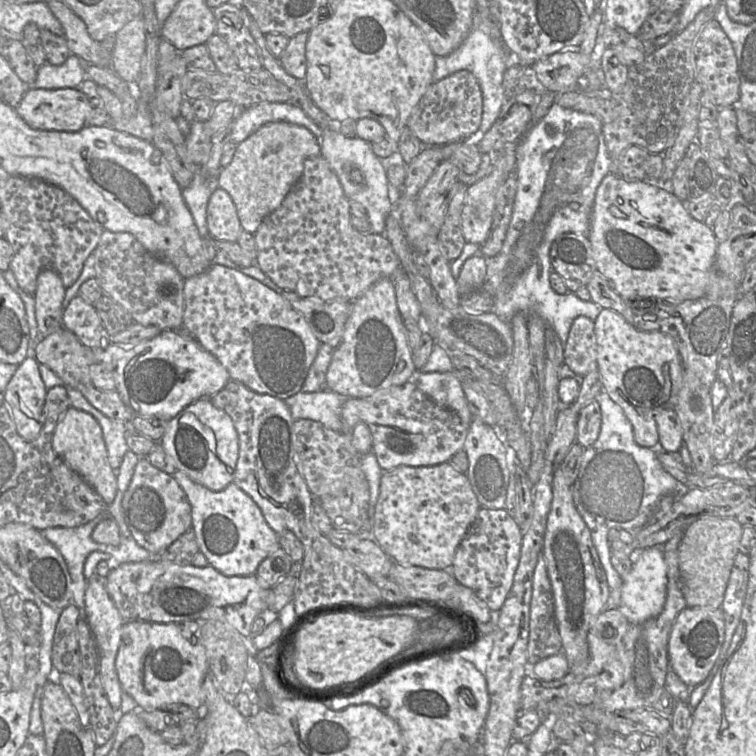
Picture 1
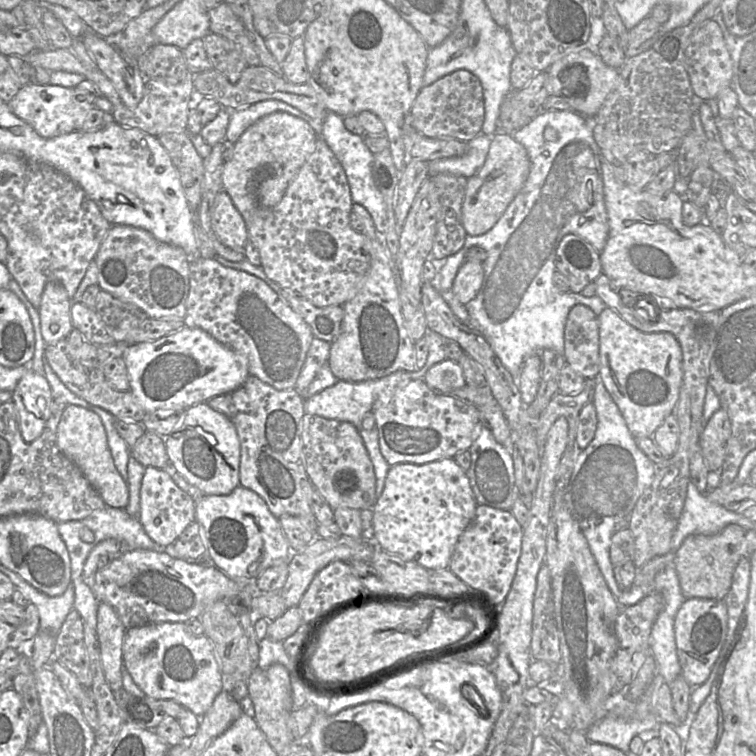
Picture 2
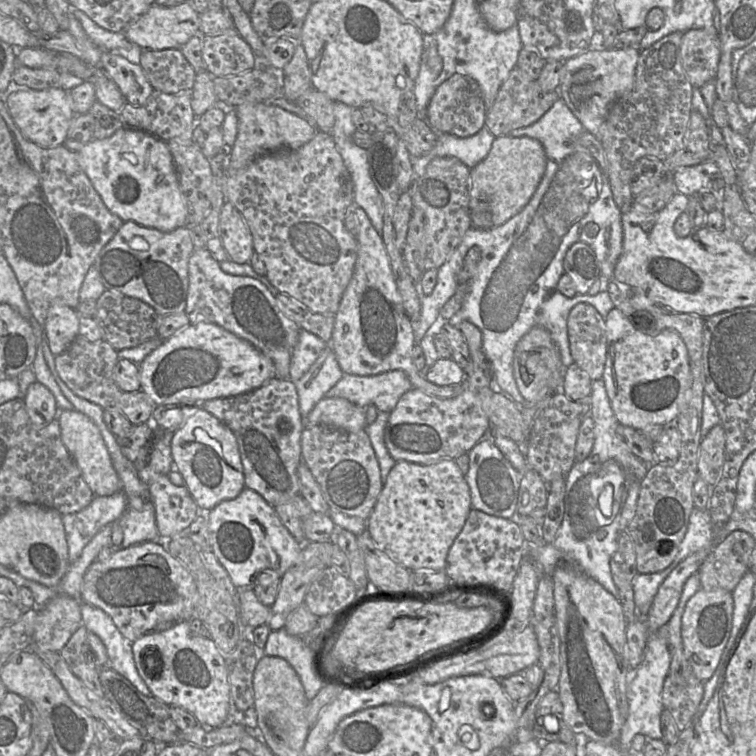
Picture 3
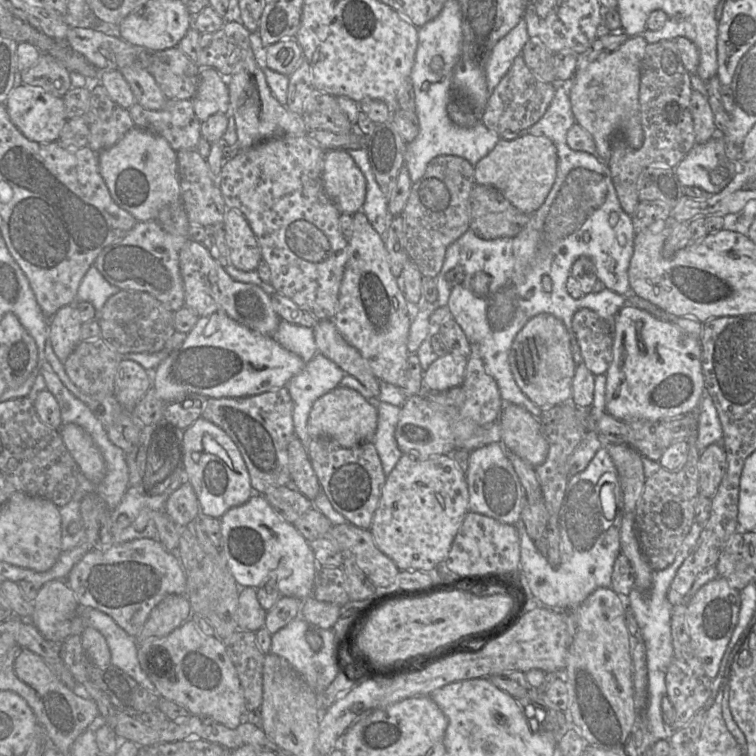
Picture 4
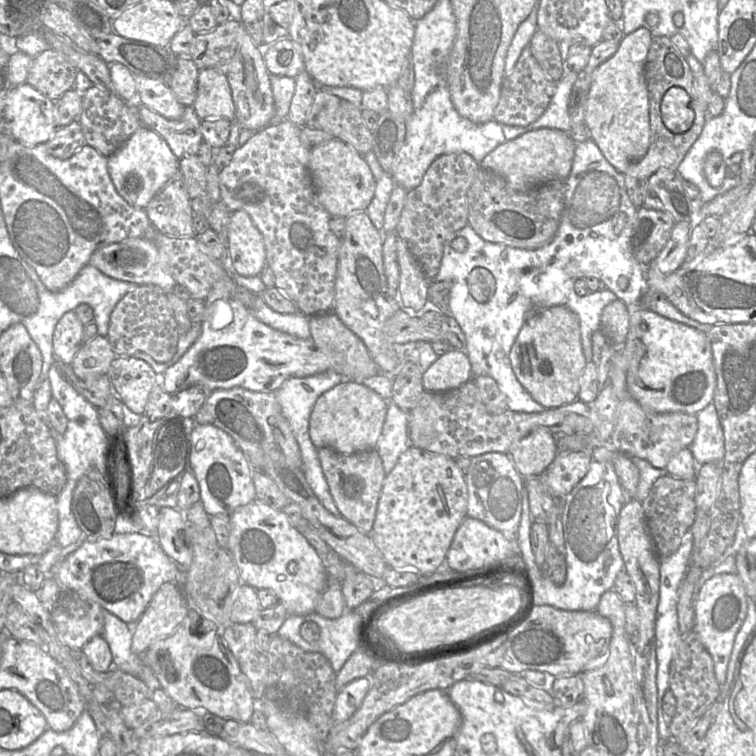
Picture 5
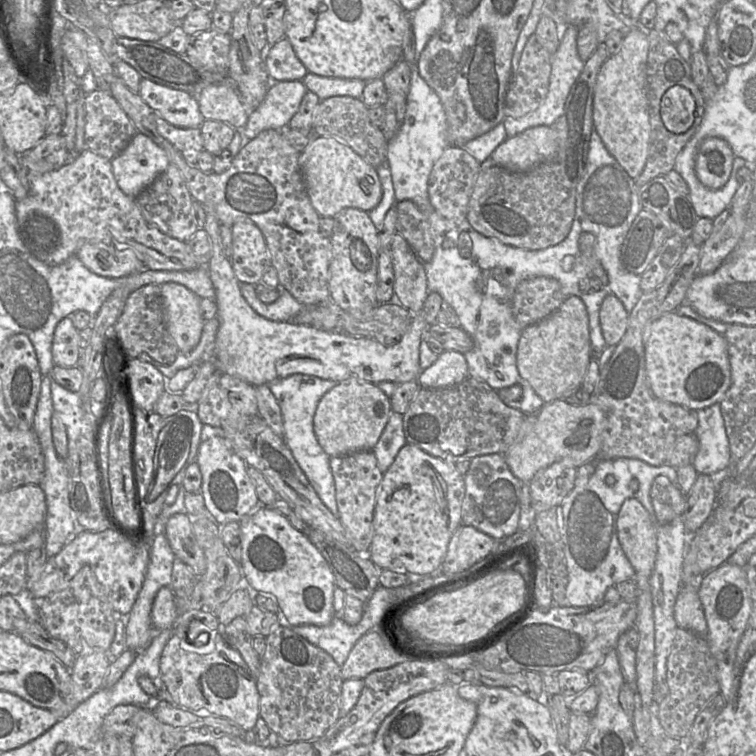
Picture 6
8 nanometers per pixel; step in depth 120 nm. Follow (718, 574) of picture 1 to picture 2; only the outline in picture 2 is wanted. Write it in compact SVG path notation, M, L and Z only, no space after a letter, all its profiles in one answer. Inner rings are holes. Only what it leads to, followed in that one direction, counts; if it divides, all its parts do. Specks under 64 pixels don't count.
M730 524L714 535L692 534L685 538L676 552L673 565L686 599L723 600L726 597L732 584L735 567L743 557L742 544L746 531L737 524Z

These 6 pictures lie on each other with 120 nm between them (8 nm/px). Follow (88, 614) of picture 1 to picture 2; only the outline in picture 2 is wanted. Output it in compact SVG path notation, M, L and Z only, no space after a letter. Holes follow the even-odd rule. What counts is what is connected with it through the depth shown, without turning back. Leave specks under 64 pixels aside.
M99 602L96 633L104 674L113 692L123 688L123 642L126 631L114 608Z

